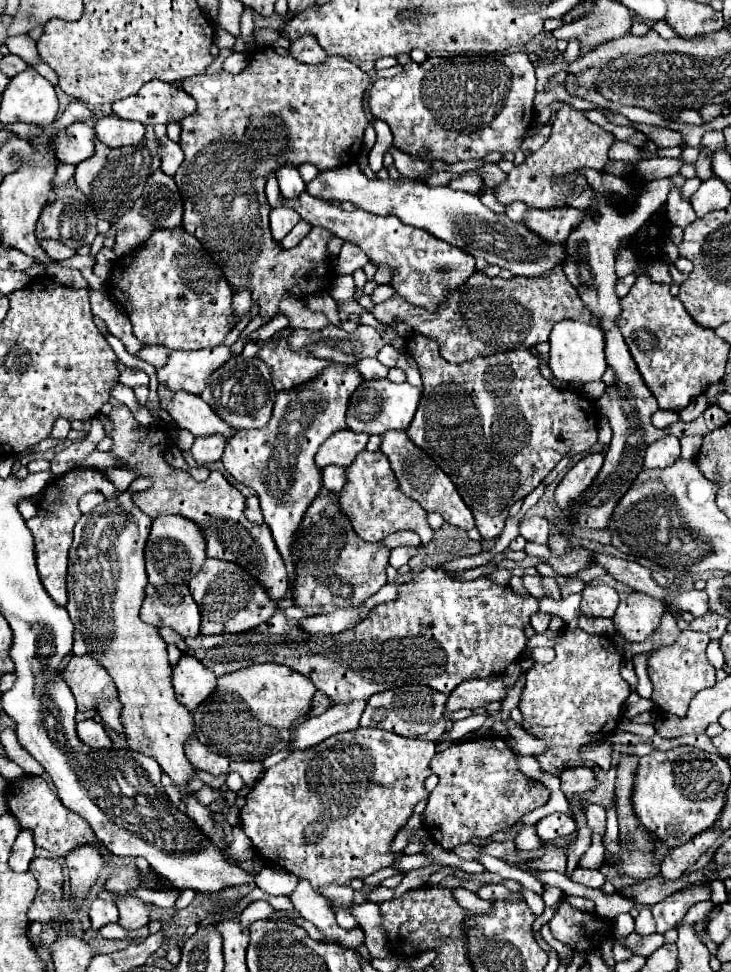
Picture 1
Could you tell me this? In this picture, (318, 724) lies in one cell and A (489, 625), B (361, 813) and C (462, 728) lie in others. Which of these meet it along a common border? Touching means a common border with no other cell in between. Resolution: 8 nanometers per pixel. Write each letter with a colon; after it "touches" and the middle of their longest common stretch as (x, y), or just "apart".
A: touches (350, 701)
B: touches (324, 739)
C: apart

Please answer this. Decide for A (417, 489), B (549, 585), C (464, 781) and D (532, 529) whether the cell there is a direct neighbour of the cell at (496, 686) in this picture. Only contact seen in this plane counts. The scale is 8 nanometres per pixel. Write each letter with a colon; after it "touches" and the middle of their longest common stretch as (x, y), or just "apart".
A: apart
B: apart
C: apart
D: apart

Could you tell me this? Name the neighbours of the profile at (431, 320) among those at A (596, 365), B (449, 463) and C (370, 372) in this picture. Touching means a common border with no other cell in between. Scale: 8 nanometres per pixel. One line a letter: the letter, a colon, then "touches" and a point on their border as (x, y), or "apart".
A: touches (572, 320)
B: touches (467, 360)
C: apart

